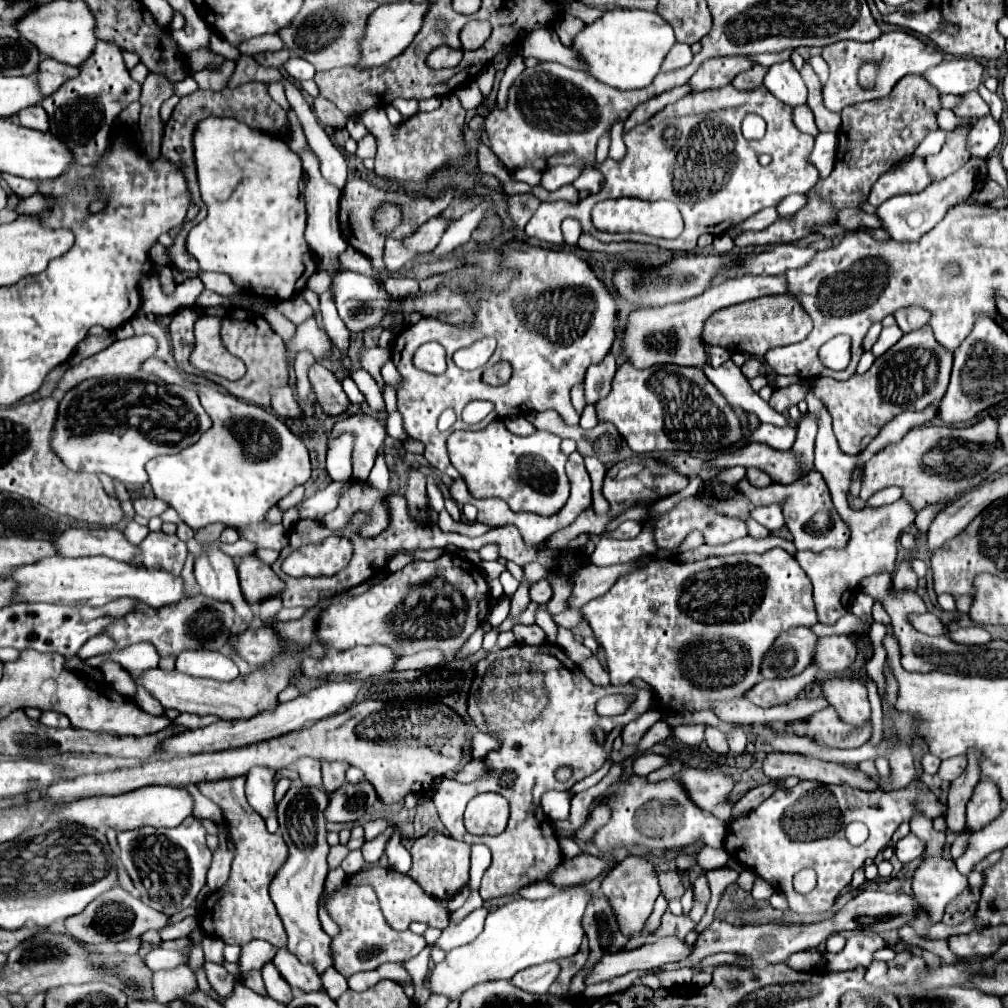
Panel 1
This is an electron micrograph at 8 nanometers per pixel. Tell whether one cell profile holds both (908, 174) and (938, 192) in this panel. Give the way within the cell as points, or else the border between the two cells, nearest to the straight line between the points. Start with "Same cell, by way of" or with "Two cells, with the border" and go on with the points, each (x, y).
Two cells, with the border (875, 208), (876, 206), (882, 205), (887, 199), (890, 199), (895, 195), (920, 193), (921, 191), (923, 191), (923, 189), (926, 189), (932, 182)

